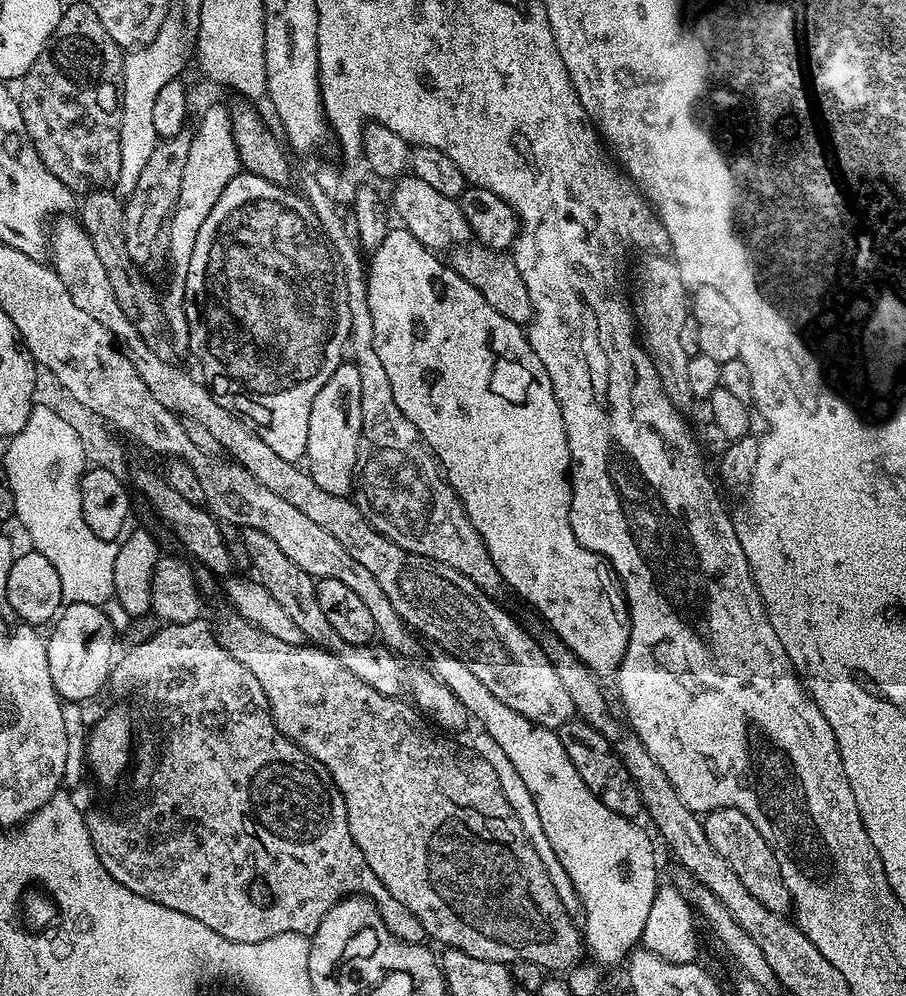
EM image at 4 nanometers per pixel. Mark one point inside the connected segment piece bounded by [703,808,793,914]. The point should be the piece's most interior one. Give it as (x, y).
(731, 833)

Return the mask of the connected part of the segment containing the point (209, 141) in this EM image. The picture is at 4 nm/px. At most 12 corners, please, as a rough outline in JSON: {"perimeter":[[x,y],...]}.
{"perimeter":[[229,109],[195,129],[166,225],[160,305],[177,353],[189,351],[184,295],[206,214],[241,171]]}

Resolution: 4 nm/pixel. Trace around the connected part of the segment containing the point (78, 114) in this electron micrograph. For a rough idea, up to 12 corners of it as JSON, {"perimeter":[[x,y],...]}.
{"perimeter":[[69,3],[18,92],[74,194],[115,185],[125,53]]}

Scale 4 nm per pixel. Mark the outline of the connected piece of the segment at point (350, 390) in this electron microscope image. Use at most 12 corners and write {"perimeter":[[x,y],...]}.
{"perimeter":[[342,362],[310,406],[306,471],[354,488],[361,379]]}

